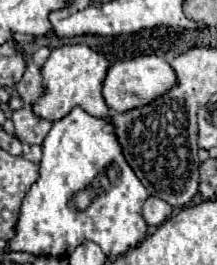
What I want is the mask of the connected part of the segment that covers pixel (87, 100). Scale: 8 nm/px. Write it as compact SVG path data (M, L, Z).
M60 46L54 48L52 54L48 56L46 64L40 68L42 72L42 96L32 104L32 112L38 118L50 120L50 122L58 122L60 118L64 118L72 108L80 106L82 110L86 110L90 116L94 118L108 118L110 110L102 98L102 80L106 76L108 70L108 60L104 56L100 56L98 52L90 50L88 46Z

